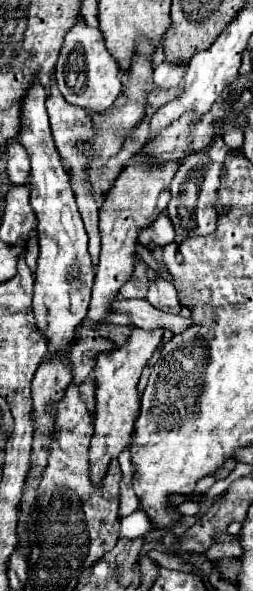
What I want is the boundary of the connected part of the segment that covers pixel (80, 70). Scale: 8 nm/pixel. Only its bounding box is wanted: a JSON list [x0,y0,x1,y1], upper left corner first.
[54,16,122,112]

